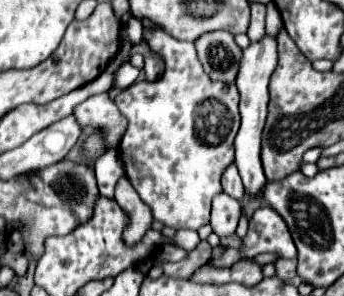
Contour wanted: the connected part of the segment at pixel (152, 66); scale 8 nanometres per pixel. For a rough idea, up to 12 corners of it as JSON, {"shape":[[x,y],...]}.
{"shape":[[143,41],[132,47],[125,59],[137,53],[145,57],[145,77],[149,81],[163,75],[163,59]]}

